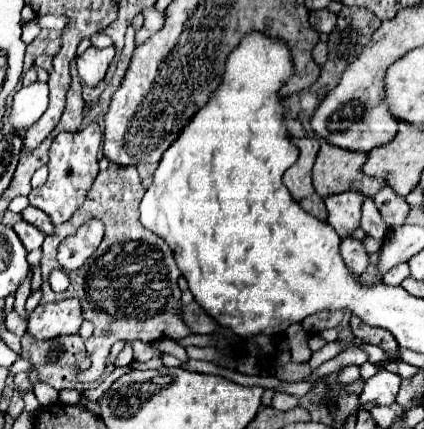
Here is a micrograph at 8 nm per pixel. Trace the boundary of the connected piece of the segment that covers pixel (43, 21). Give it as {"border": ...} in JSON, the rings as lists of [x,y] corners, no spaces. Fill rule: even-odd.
{"border":[[[37,16],[41,28],[49,28],[49,30],[63,30],[63,26],[67,24],[67,20],[63,16]]]}

